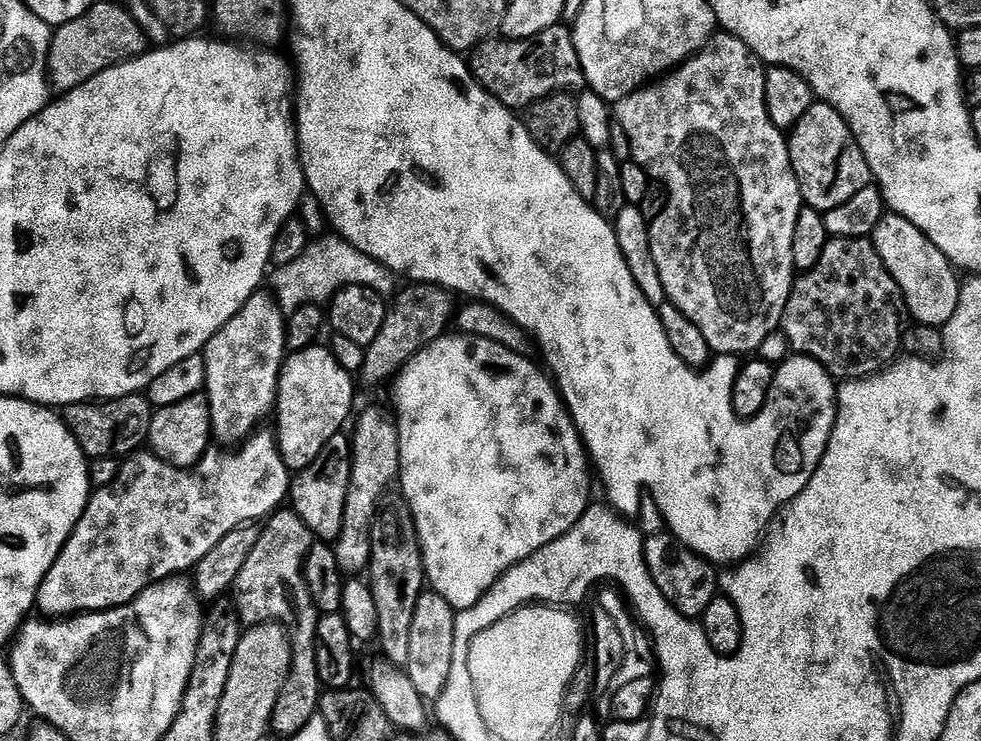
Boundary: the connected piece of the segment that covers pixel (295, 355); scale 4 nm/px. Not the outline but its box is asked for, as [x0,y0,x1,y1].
[274,347,357,469]

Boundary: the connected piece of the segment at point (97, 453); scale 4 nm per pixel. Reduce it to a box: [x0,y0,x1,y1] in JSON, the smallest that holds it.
[62,395,154,461]

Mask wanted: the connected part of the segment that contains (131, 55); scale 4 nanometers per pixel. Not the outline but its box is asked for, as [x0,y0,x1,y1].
[48,3,149,94]

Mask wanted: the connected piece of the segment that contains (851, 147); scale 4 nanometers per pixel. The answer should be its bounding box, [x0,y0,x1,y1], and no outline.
[788,103,873,214]

